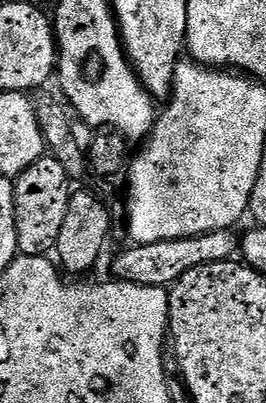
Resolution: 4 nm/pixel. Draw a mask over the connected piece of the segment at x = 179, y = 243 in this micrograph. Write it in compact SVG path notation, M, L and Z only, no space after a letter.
M216 229L213 233L205 233L199 237L180 237L177 241L161 239L152 241L149 245L136 245L125 253L120 253L113 263L112 269L117 278L129 281L135 285L145 285L162 289L175 286L190 271L203 265L230 261L238 253L238 237L232 229Z

